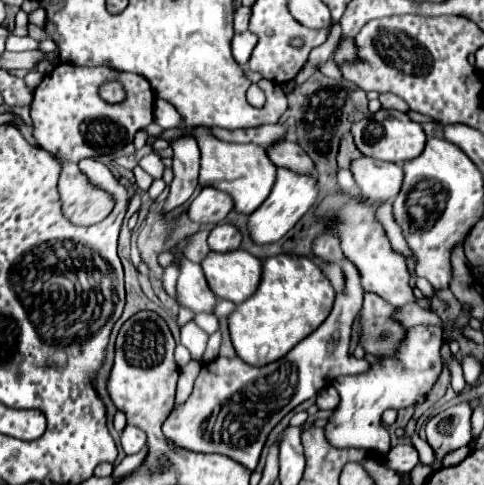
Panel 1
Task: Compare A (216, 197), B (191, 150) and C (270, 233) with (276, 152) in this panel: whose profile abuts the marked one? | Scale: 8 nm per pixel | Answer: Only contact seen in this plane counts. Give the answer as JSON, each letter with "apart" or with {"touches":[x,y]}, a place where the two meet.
{"A":"apart","B":"apart","C":{"touches":[295,172]}}

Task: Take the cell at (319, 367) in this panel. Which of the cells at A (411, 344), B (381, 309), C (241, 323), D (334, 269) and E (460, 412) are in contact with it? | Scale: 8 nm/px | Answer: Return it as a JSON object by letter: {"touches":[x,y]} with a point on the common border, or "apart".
{"A":{"touches":[350,375]},"B":{"touches":[361,306]},"C":{"touches":[294,345]},"D":{"touches":[345,279]},"E":"apart"}

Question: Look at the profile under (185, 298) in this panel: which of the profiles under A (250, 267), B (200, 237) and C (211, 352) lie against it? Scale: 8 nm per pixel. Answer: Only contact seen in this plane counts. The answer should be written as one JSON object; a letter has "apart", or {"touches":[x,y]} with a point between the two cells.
{"A":{"touches":[207,282]},"B":{"touches":[189,259]},"C":"apart"}

